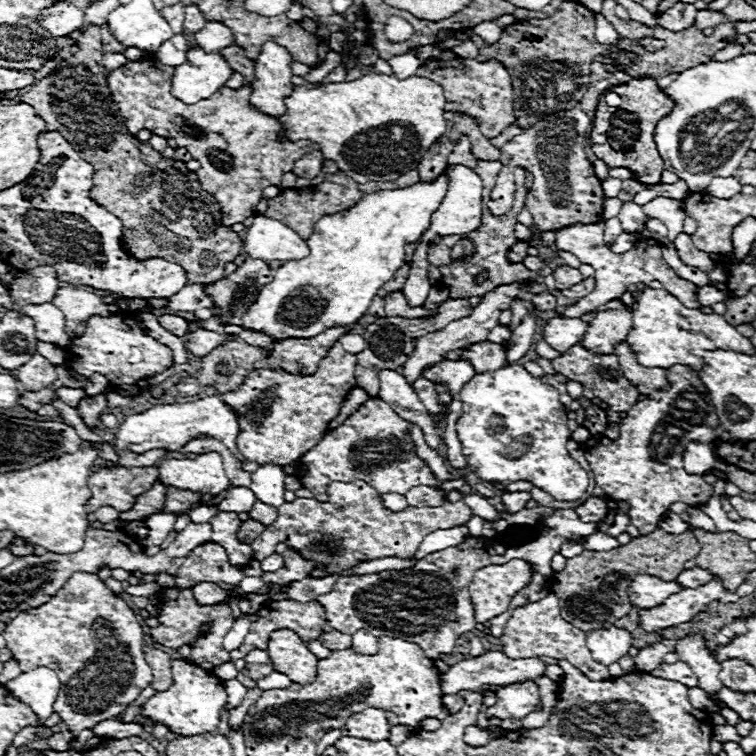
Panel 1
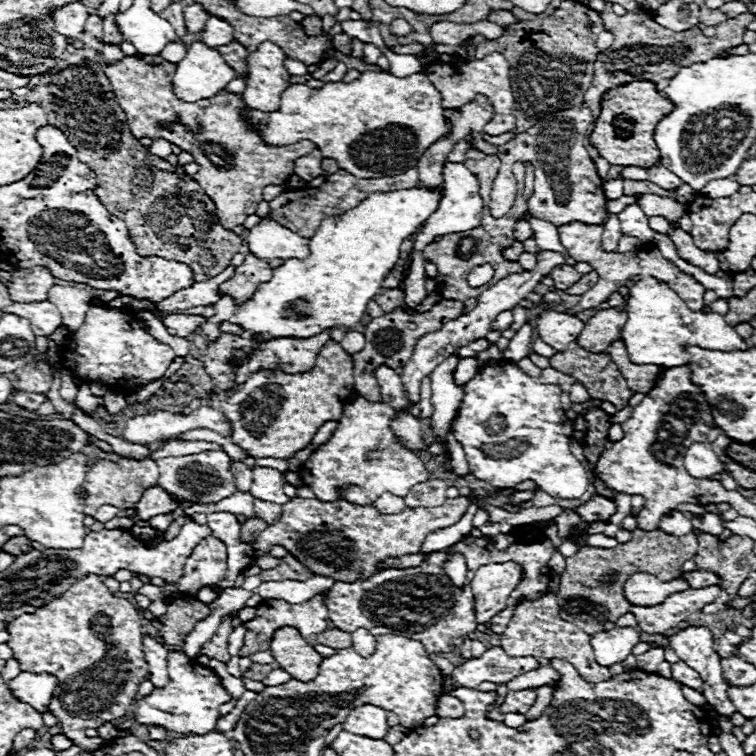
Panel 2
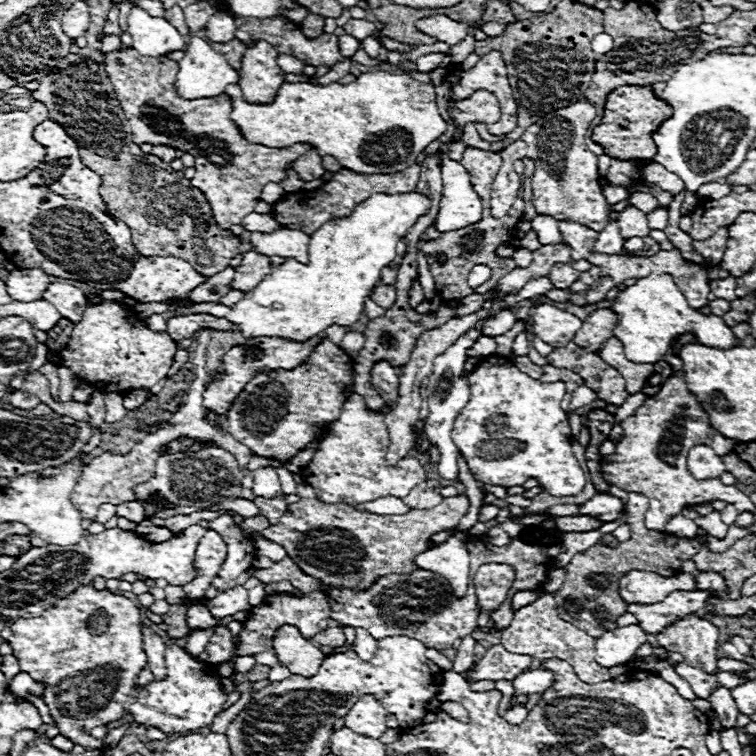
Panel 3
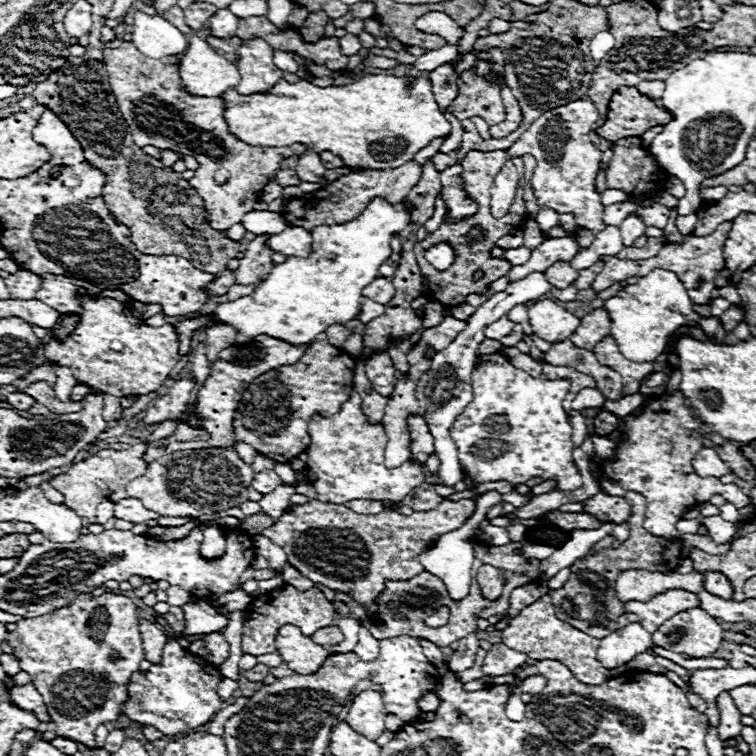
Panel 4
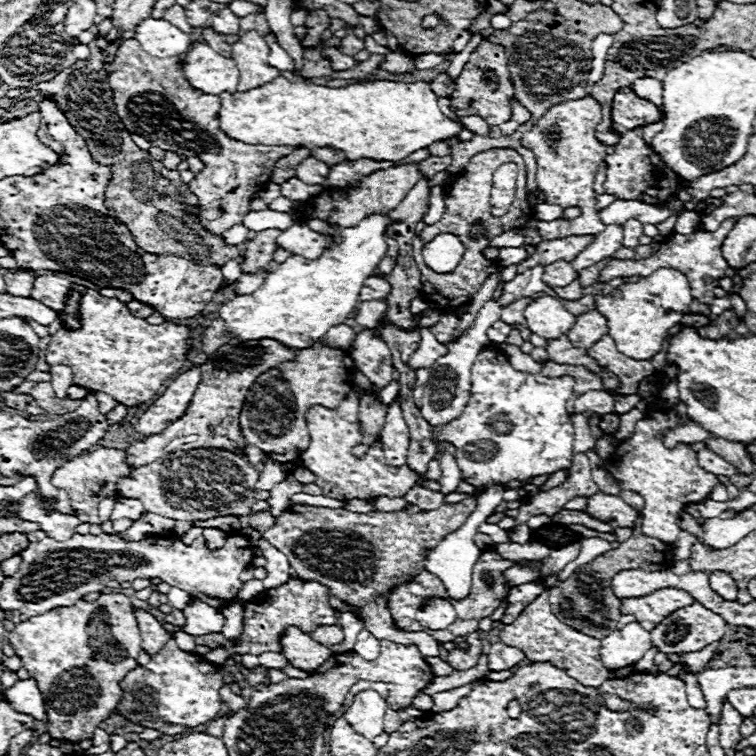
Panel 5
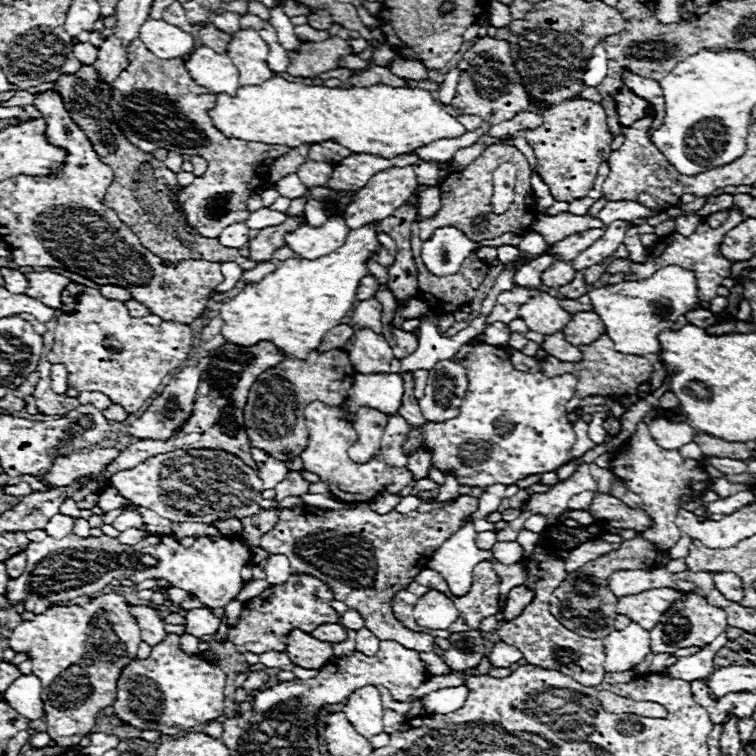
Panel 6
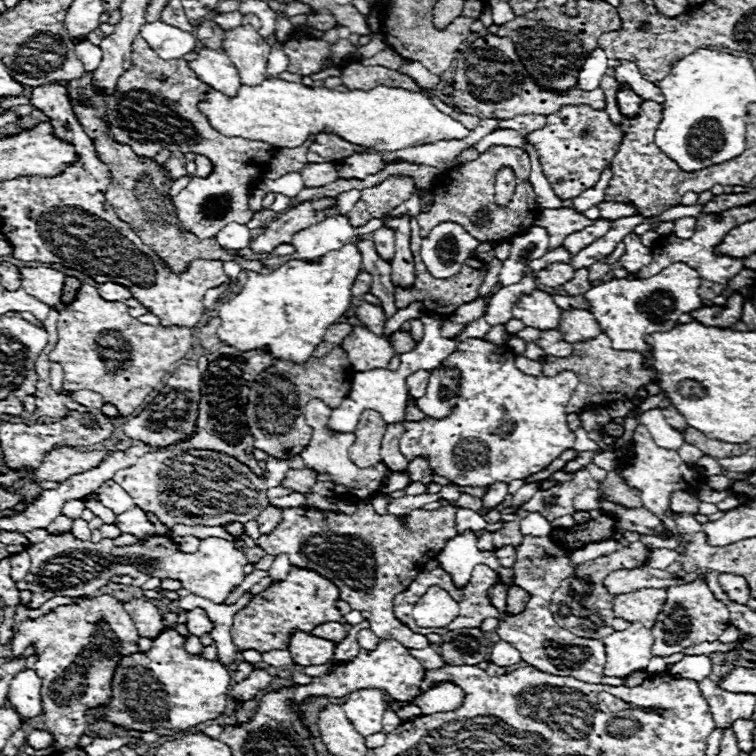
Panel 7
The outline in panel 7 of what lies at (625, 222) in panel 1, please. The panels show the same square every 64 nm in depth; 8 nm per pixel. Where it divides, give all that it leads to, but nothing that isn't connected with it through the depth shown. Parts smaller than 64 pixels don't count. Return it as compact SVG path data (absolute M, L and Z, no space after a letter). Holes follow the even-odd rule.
M630 232L624 238L624 244L626 244L626 254L620 258L620 266L622 268L626 268L630 274L634 274L642 266L648 266L650 264L652 250L640 242L640 236L638 234Z

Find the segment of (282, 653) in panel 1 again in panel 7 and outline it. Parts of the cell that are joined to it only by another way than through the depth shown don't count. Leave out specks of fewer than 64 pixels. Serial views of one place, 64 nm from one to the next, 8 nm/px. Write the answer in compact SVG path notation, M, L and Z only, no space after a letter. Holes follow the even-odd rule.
M294 632L288 642L290 656L294 664L300 666L320 666L330 662L334 658L334 646L334 642L316 638L306 632Z

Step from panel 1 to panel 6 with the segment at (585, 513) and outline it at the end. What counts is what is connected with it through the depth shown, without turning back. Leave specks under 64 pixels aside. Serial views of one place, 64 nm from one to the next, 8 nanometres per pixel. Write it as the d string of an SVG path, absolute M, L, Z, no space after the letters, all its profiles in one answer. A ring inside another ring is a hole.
M596 492L588 512L596 520L606 520L614 528L632 528L636 532L642 532L650 526L650 518L642 508L630 508L610 494Z

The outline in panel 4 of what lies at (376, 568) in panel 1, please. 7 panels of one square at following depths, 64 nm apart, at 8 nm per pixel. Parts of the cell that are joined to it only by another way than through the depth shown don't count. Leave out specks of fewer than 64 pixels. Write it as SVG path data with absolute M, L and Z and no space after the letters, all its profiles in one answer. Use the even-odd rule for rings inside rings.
M498 492L482 494L476 500L476 510L474 510L472 518L468 518L468 522L462 528L458 528L458 530L454 530L450 534L444 534L430 550L426 550L426 554L420 554L420 564L424 566L424 570L434 574L434 576L438 576L438 578L442 578L446 588L448 588L448 592L450 592L450 596L454 600L460 600L460 598L468 596L468 590L470 590L470 568L472 568L472 562L474 562L474 550L472 550L474 544L472 542L474 542L474 536L476 536L476 528L486 518L486 512L498 502L502 502L502 496Z

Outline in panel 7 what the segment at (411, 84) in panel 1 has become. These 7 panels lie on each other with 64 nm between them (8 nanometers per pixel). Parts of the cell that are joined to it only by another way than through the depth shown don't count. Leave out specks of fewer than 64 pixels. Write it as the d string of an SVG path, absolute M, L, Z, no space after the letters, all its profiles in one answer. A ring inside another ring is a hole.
M268 78L258 86L240 86L238 98L230 98L218 90L210 90L204 94L206 100L200 102L200 112L210 118L210 126L222 132L224 136L240 136L246 140L258 140L272 144L276 148L296 148L308 140L310 134L338 134L346 138L346 142L362 148L372 148L376 152L396 152L412 146L432 144L438 140L462 140L470 134L460 122L452 116L440 112L426 94L410 92L404 88L388 88L376 86L372 90L328 90L328 88L310 88L296 82L286 82L280 78Z

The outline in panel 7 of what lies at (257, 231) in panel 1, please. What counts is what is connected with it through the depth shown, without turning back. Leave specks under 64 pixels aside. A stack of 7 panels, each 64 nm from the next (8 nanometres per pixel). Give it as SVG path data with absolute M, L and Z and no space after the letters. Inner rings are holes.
M330 216L324 222L294 234L290 244L296 248L296 256L300 260L314 260L332 250L340 250L354 236L364 235L368 229L373 232L382 225L382 219L374 218L360 228L352 228L346 216Z

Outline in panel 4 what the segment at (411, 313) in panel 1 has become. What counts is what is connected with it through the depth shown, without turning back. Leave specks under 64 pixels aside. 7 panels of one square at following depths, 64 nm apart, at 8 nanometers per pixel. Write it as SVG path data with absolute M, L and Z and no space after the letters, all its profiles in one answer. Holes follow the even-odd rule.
M376 278L374 282L370 282L370 286L366 286L366 290L362 294L366 298L370 298L374 302L382 302L386 306L390 302L390 298L394 296L394 286L386 278Z

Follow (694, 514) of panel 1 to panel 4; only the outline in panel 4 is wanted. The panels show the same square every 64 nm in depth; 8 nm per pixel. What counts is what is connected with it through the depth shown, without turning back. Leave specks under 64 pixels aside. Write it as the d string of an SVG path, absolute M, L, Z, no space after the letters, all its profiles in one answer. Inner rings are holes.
M708 516L708 518L702 518L700 524L704 524L704 526L708 528L708 536L710 536L714 542L718 542L718 544L728 542L728 540L734 536L734 532L736 532L734 524L724 522L720 516Z

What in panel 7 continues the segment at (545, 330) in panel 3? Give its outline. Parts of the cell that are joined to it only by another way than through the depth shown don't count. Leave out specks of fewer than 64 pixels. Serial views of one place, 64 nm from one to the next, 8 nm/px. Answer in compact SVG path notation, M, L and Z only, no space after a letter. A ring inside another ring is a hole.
M534 290L532 294L522 296L520 302L514 306L514 318L536 330L554 330L560 324L562 308L556 306L550 294Z

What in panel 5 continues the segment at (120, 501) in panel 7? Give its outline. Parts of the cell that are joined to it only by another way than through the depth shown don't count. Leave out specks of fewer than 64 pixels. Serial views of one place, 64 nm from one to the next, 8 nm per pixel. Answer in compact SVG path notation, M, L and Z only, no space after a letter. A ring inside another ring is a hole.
M104 498L104 500L98 504L98 516L100 516L102 522L106 522L106 520L110 518L114 506L116 506L116 500L114 500L114 498Z

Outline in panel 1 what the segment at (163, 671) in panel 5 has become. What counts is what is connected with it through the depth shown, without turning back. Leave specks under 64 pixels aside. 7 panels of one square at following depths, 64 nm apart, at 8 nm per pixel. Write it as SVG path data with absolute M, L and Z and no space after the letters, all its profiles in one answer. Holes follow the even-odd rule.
M172 660L172 678L174 686L166 692L156 692L144 706L142 714L168 726L176 734L206 734L214 732L220 722L220 710L226 706L228 694L220 678L212 672L202 670L196 664L188 664L186 660Z

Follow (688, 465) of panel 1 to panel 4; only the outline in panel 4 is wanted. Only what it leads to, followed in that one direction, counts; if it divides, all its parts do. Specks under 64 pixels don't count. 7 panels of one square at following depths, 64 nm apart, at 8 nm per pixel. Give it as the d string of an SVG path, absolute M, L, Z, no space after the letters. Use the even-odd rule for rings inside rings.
M702 446L702 448L694 454L692 466L694 466L694 472L696 472L698 476L702 476L702 478L706 478L706 476L716 476L716 478L720 478L720 476L732 472L732 470L726 466L726 462L720 460L720 456L716 454L716 450L714 450L714 448L706 448L706 446Z

